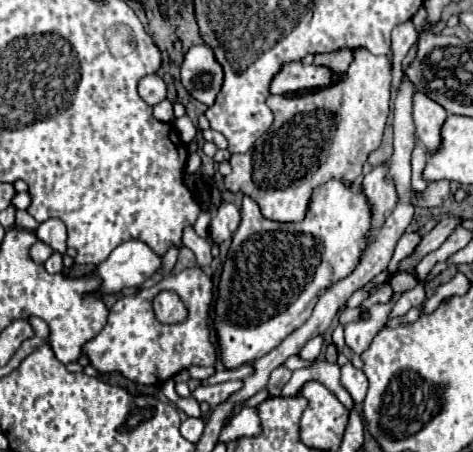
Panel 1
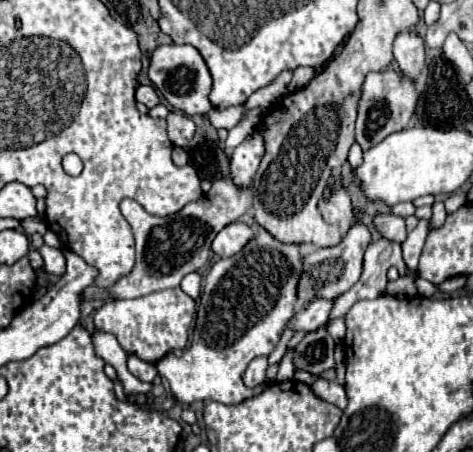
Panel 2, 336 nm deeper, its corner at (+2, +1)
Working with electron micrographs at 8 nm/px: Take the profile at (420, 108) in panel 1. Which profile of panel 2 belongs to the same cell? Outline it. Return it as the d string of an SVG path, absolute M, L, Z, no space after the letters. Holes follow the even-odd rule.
M415 30L397 34L393 42L393 56L405 76L415 76L415 80L419 80L425 66L425 46L423 38Z

